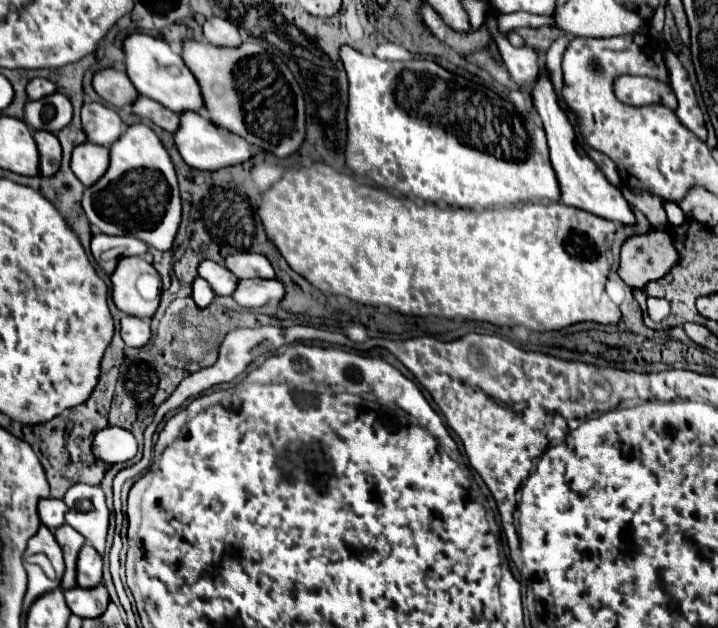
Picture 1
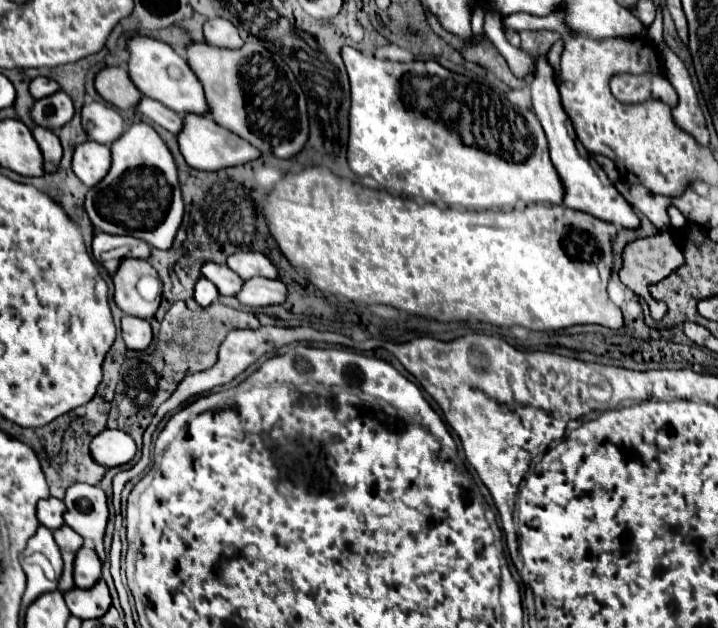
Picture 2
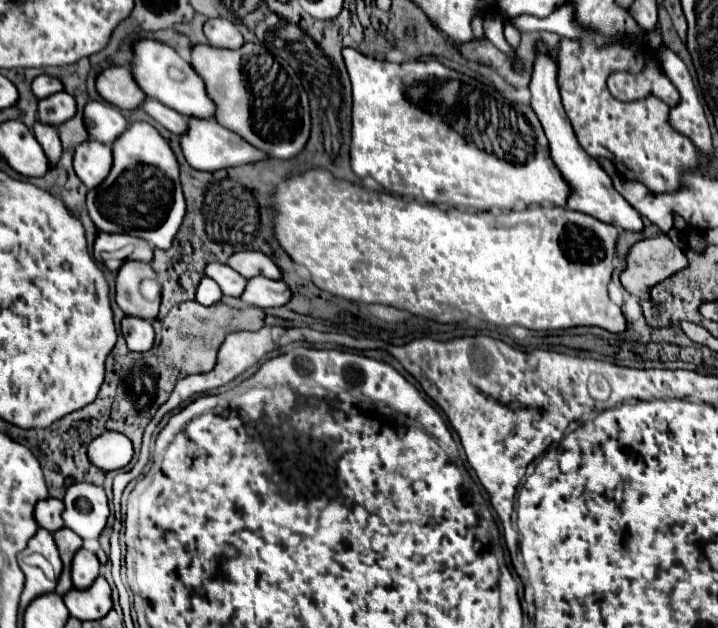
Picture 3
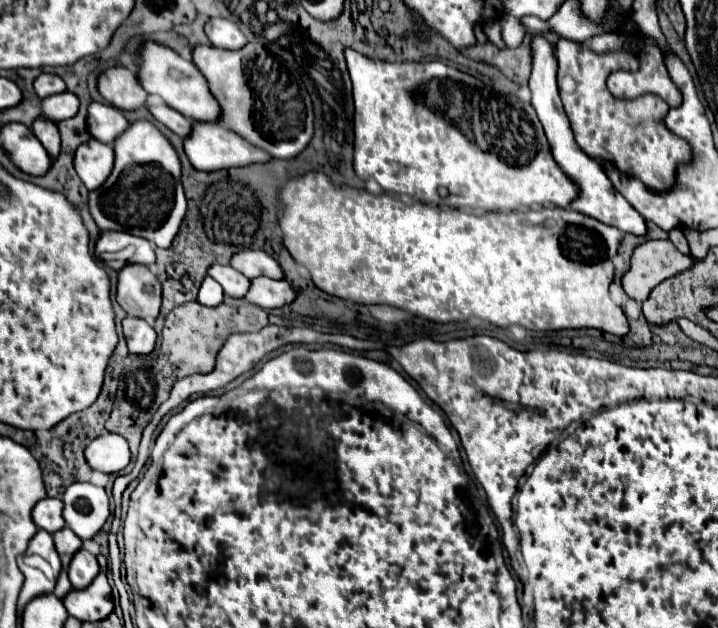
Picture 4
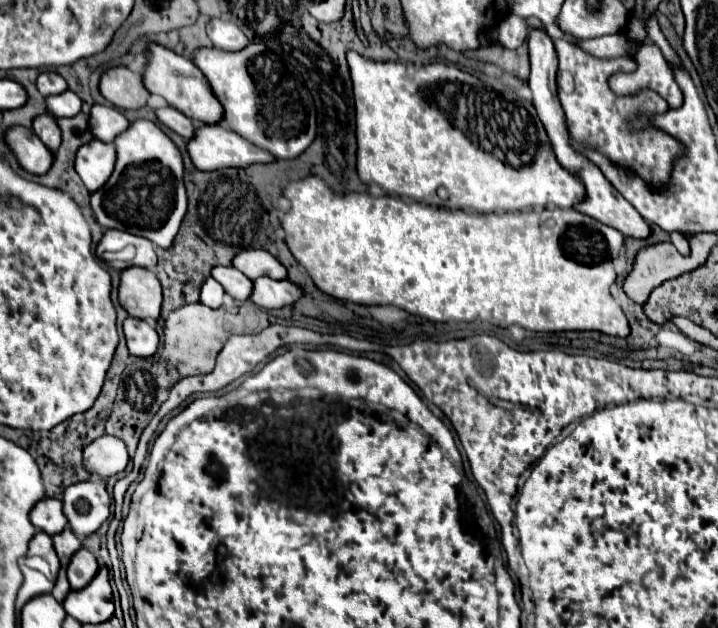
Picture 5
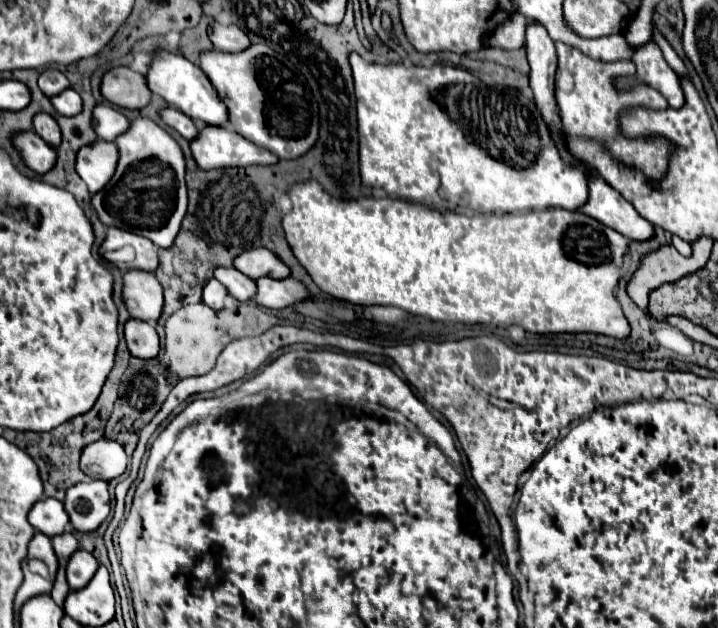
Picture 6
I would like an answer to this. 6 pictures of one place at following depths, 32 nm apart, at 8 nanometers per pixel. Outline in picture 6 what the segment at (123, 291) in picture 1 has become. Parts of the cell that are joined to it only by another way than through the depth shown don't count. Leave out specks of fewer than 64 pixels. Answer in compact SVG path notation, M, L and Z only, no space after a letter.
M128 270L122 280L122 302L128 308L130 316L144 322L156 322L162 312L162 286L156 280L154 272Z

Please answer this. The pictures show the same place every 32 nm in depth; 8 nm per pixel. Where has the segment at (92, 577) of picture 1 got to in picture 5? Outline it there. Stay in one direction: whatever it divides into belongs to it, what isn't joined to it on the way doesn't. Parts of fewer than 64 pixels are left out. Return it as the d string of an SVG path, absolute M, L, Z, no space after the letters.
M80 548L72 556L70 566L68 566L68 580L70 580L72 590L84 588L84 584L88 584L88 580L92 580L92 576L96 576L96 572L98 572L96 558L88 550Z

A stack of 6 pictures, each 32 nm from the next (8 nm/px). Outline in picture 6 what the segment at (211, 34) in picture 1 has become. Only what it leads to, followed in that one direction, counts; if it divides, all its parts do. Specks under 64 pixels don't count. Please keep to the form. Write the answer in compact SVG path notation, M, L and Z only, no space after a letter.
M212 22L208 26L208 36L210 36L214 48L222 50L222 52L242 52L250 46L248 36L234 24L224 26L220 22Z

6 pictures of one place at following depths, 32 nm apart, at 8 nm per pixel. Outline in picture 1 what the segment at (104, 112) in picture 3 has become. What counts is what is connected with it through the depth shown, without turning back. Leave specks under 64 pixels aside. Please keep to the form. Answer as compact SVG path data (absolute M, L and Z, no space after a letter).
M86 102L82 106L82 128L90 142L108 148L122 134L122 120L100 102Z

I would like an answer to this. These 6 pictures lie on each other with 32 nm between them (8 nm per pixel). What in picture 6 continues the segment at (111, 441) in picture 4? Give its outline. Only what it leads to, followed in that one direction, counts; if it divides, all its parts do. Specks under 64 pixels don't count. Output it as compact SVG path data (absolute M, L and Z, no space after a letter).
M100 438L82 450L80 468L90 478L112 480L126 470L126 464L128 456L124 452L124 446L116 444L116 440Z

